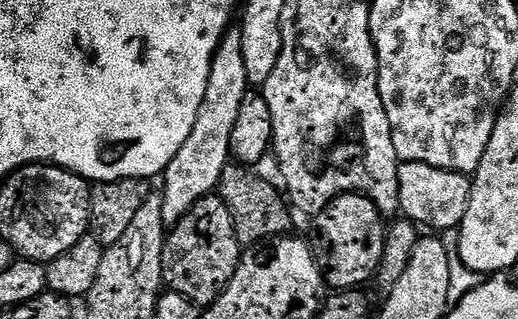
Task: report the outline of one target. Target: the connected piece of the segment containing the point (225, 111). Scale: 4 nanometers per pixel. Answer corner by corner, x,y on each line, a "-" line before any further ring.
231,29
220,40
219,47
215,50
209,79
205,85
205,99
201,101
197,121
193,121
193,133
189,133
185,145
177,149
177,157
169,161
166,171
161,176
164,224
174,225
185,213
189,213
189,209
197,200
204,199
218,188
221,173
231,159
231,138
233,125
237,125
237,112
241,109
241,101
248,93
245,57
241,57
241,37
238,30

